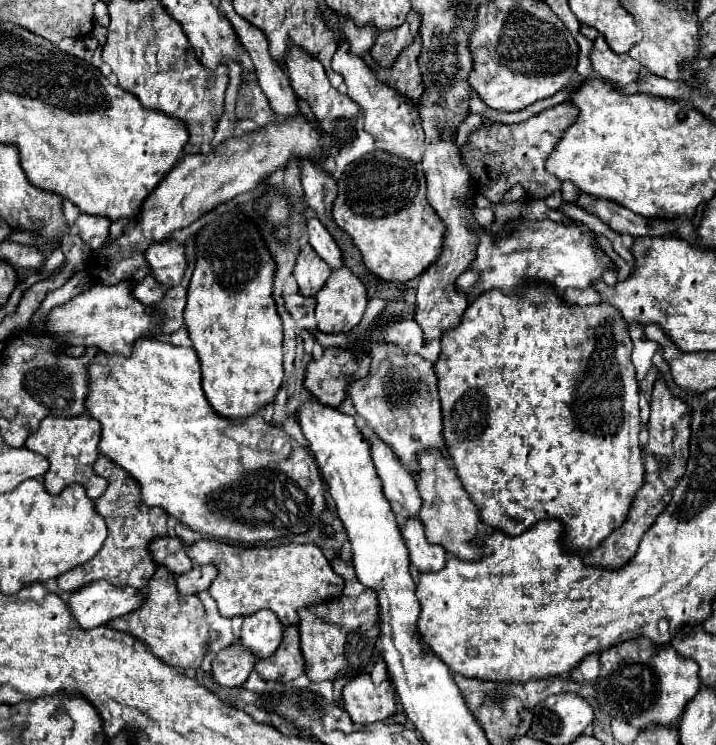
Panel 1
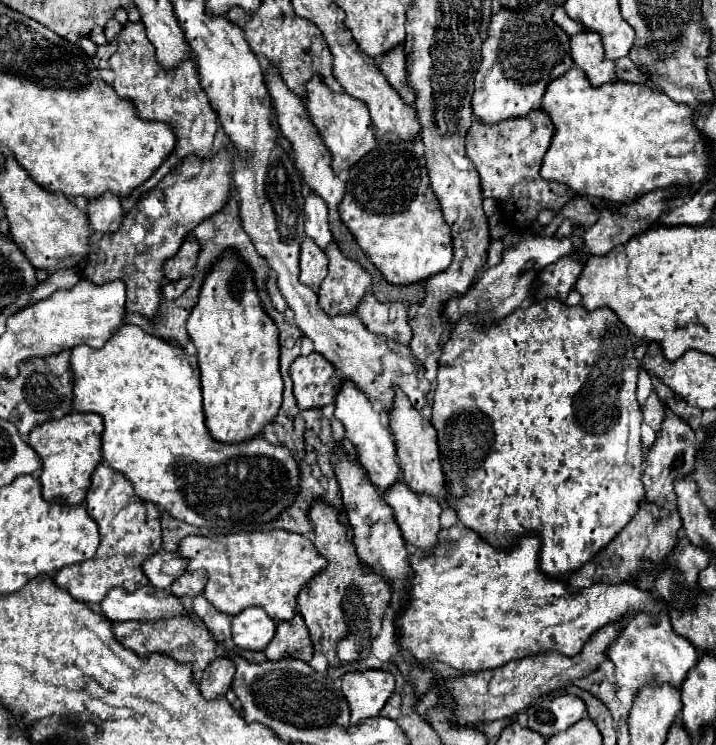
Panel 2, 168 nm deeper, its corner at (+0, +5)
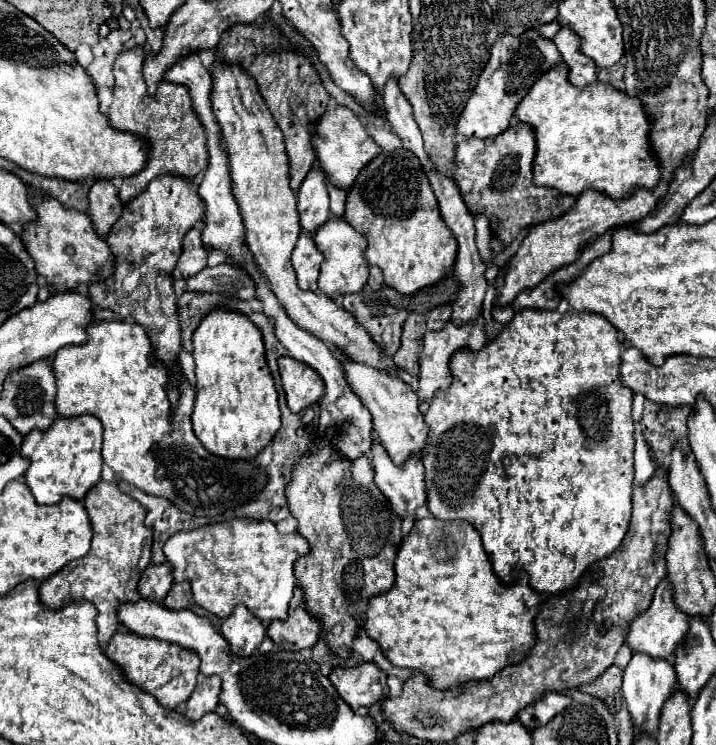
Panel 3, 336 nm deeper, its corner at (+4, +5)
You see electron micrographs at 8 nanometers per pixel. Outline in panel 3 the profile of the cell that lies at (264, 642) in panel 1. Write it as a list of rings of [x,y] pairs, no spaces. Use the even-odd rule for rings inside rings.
[[[237,606],[233,614],[223,620],[221,634],[229,642],[231,652],[237,656],[251,656],[265,638],[265,628],[259,618],[255,618],[247,608]]]

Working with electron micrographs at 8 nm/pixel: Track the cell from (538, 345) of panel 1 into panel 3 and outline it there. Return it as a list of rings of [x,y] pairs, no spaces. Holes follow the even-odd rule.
[[[525,308],[517,312],[513,320],[501,328],[499,336],[491,340],[479,352],[457,352],[451,360],[453,382],[447,392],[439,392],[431,402],[425,424],[429,426],[423,464],[425,464],[425,488],[427,488],[427,508],[439,520],[467,520],[481,534],[483,548],[495,568],[501,582],[511,584],[521,572],[529,576],[529,586],[539,594],[561,594],[579,584],[583,572],[601,558],[615,552],[627,532],[631,516],[631,494],[633,494],[633,420],[631,420],[631,400],[633,392],[623,388],[619,380],[619,360],[623,346],[617,340],[617,330],[611,322],[595,312],[559,314],[559,312],[535,312]]]

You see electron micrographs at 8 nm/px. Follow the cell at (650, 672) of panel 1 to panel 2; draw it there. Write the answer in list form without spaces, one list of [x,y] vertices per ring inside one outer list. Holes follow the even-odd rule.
[[[661,612],[659,616],[633,616],[625,630],[607,648],[607,658],[615,664],[615,686],[629,688],[633,696],[637,696],[645,686],[669,684],[673,688],[679,688],[689,670],[699,662],[699,654],[693,644],[673,632],[667,612]]]

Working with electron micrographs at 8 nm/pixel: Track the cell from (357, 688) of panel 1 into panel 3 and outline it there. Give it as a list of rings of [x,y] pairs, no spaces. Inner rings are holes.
[[[363,662],[353,668],[337,666],[331,670],[329,680],[353,710],[381,702],[387,696],[387,674],[373,662]]]

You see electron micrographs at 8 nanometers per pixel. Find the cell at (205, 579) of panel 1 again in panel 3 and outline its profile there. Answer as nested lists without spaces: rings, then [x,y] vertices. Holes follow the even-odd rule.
[[[175,582],[169,590],[167,598],[163,600],[163,606],[169,610],[185,610],[191,604],[191,584],[187,582]]]

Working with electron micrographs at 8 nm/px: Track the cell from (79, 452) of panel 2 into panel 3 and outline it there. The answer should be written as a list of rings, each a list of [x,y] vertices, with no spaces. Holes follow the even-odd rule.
[[[95,416],[77,418],[57,418],[49,430],[33,430],[23,438],[21,456],[29,458],[29,468],[25,472],[25,484],[39,504],[59,504],[63,496],[81,500],[101,476],[101,442],[103,428]]]

